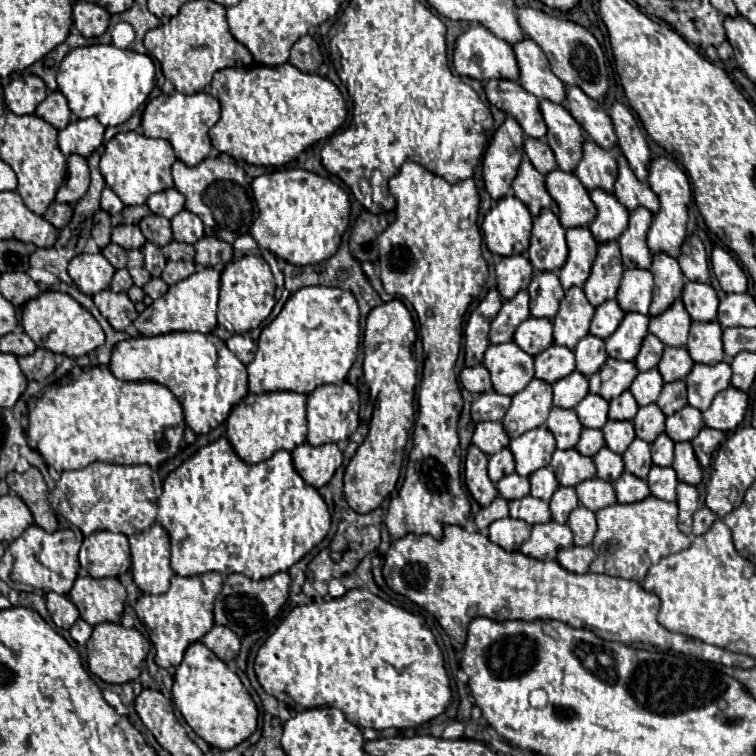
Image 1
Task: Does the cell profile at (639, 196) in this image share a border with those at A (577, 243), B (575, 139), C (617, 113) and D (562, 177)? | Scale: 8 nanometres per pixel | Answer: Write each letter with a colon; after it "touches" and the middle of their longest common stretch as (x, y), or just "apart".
A: apart
B: apart
C: touches (630, 168)
D: apart

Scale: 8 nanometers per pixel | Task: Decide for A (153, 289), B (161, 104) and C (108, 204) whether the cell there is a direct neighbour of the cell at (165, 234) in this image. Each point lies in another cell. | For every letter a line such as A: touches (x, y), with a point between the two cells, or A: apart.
A: apart
B: apart
C: apart

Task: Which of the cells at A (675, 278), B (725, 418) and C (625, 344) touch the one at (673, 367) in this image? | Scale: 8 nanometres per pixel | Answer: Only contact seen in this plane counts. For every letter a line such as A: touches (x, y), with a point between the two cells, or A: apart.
A: apart
B: apart
C: apart

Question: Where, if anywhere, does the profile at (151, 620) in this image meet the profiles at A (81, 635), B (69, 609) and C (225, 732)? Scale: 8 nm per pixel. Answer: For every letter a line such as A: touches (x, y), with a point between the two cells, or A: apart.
A: apart
B: apart
C: touches (184, 652)

